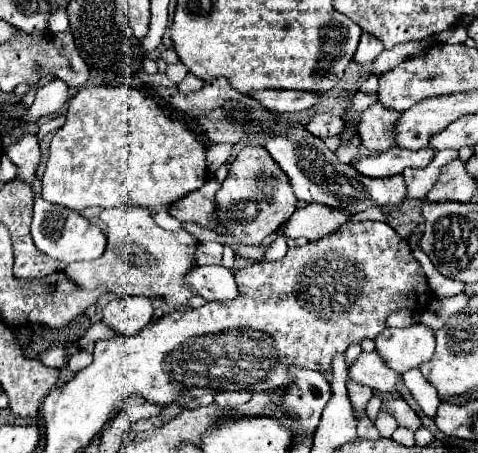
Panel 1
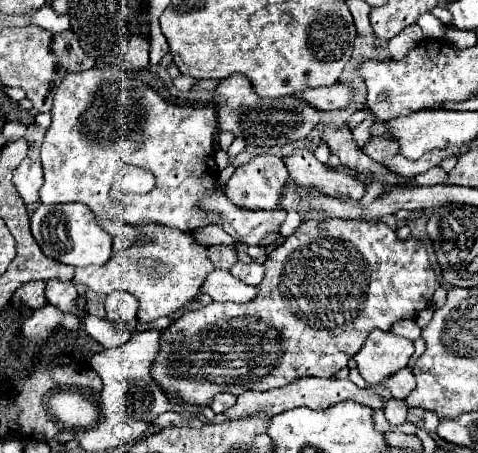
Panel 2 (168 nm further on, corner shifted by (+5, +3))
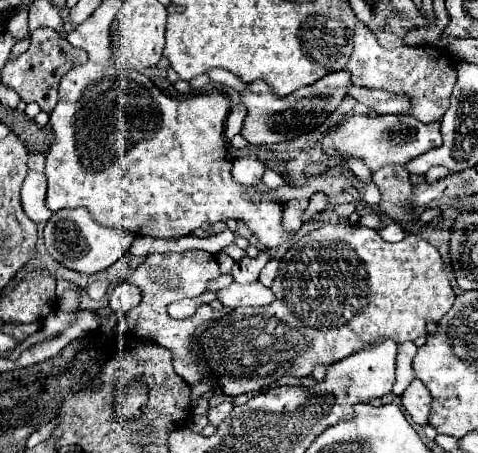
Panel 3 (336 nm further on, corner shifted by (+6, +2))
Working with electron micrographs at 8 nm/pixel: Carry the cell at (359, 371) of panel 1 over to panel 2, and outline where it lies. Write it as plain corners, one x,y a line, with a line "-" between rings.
402,368
394,376
388,376
384,380
384,388
398,400
406,398
414,390
414,384
416,384
416,380
414,380
414,374
410,372
410,368

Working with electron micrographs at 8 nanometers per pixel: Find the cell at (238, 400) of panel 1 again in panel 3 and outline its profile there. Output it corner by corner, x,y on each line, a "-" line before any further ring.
223,401
221,405
217,405
217,407
213,407
213,409
209,409
209,413
207,413
207,419
209,419
209,425
213,425
213,427
217,427
227,415
229,415
229,411
231,411
231,407
233,407
233,403
231,401

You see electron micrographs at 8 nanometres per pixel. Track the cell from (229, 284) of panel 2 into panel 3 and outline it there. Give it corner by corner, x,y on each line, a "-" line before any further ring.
259,281
251,283
251,285
239,285
239,283
231,283
227,289
221,289
217,299
231,309
243,307
243,305
269,305
275,301
275,295
271,293
271,289
263,287

